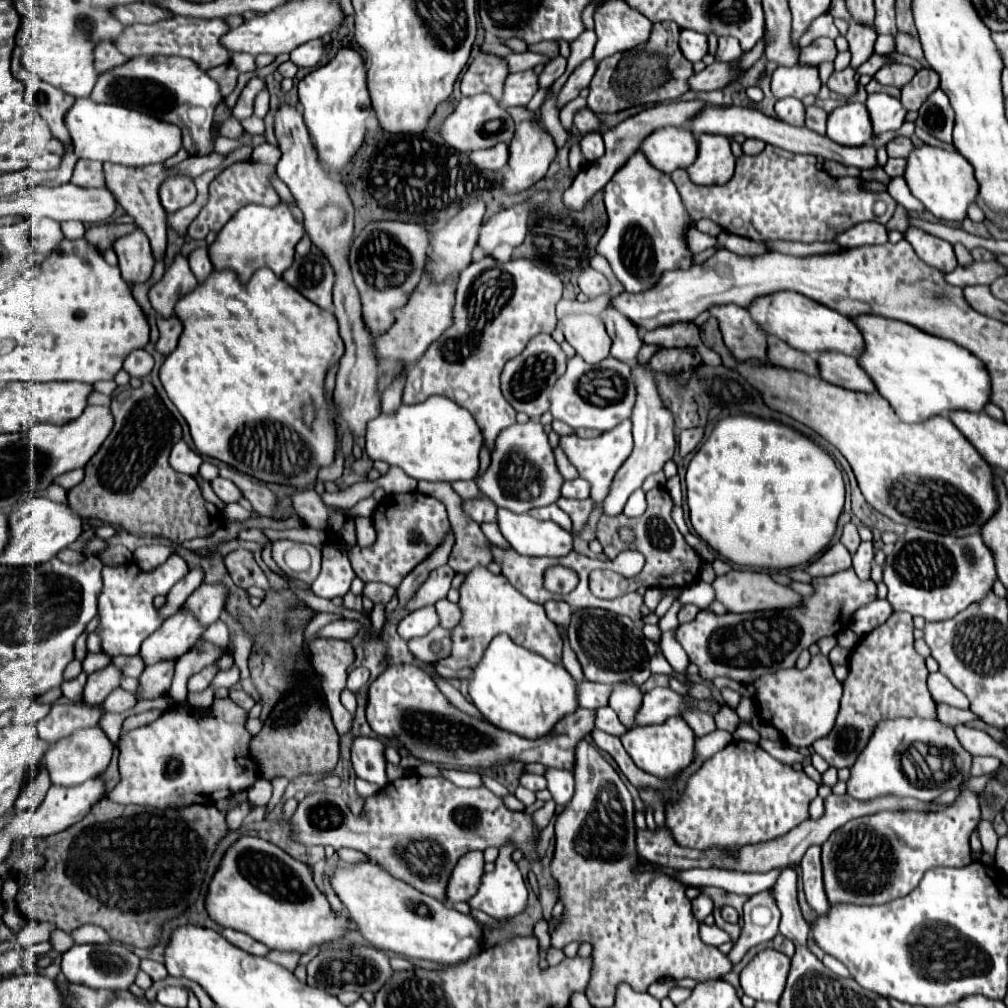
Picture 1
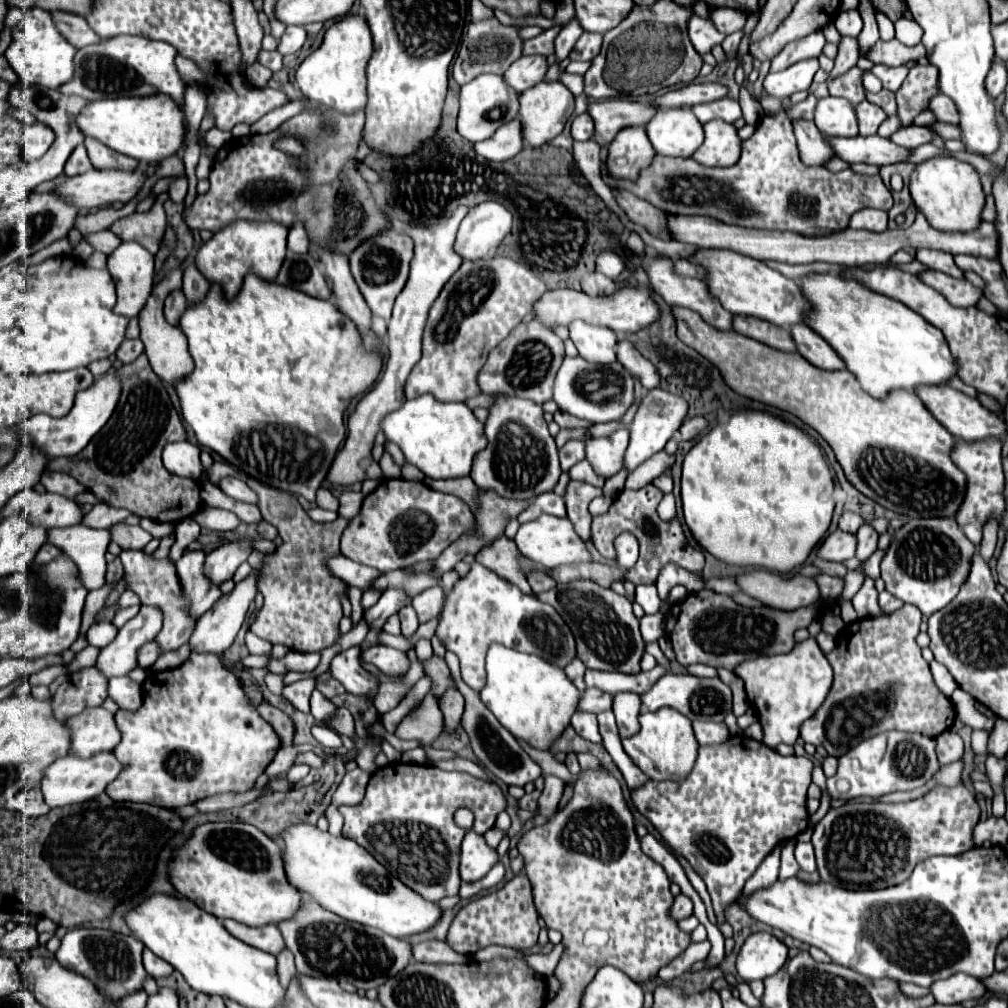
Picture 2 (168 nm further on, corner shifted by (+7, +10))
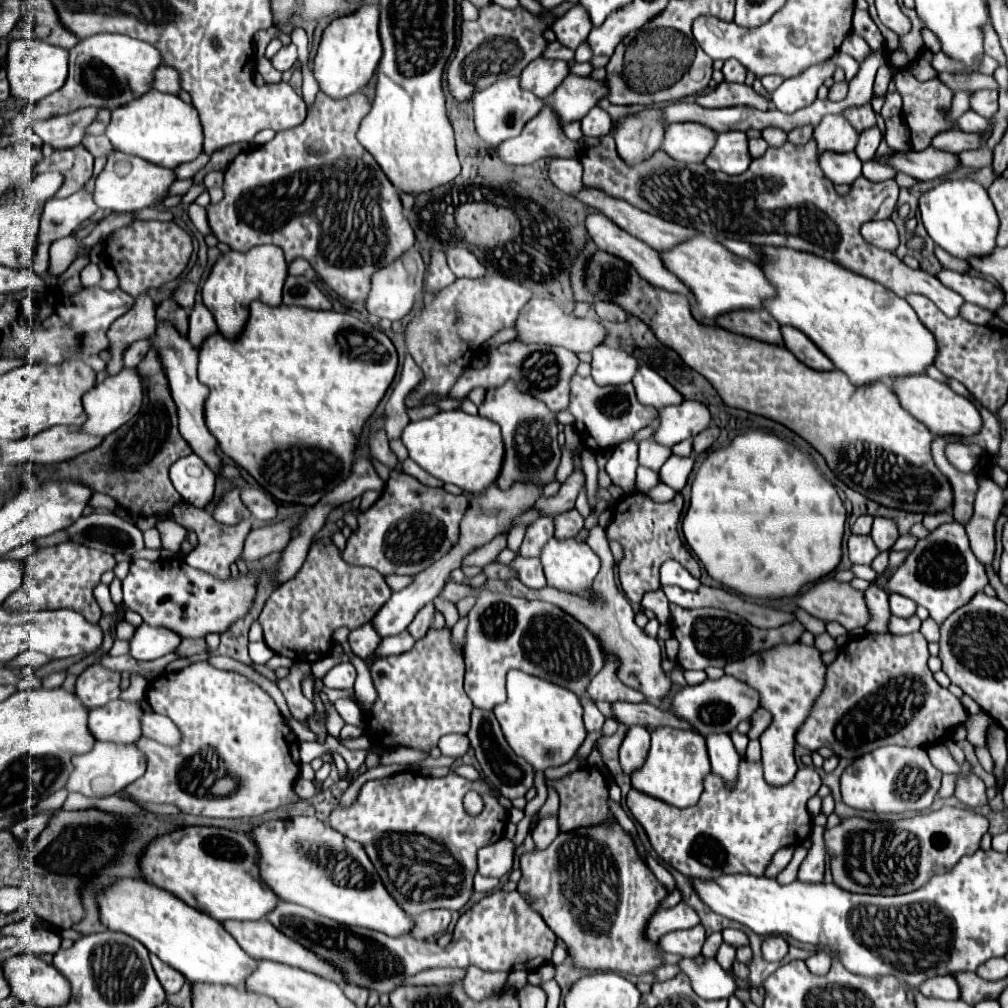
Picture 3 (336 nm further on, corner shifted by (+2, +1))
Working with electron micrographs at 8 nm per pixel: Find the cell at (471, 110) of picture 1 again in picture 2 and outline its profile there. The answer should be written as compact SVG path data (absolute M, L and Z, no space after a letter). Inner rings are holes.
M480 75L474 81L462 85L460 89L460 115L458 115L458 133L470 143L490 139L494 131L518 117L518 93L506 85L502 75Z

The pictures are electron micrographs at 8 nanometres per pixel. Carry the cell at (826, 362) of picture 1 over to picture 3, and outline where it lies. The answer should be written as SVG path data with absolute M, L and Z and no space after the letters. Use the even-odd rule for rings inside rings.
M781 326L781 330L783 330L785 348L789 348L805 366L821 372L835 370L833 362L801 330L795 330L793 326Z

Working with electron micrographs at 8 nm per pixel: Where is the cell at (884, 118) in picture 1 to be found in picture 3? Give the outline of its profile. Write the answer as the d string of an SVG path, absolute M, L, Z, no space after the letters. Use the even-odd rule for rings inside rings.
M871 126L871 128L863 130L863 132L859 134L859 142L857 142L857 146L855 146L857 156L859 156L863 162L871 160L871 158L875 156L875 152L877 152L877 146L879 146L881 140L883 140L883 134L881 134L879 126Z

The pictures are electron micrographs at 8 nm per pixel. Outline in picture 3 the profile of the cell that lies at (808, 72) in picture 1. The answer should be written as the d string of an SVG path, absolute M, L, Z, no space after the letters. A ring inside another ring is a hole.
M831 60L809 66L803 74L787 78L775 92L771 92L771 102L777 110L787 114L811 104L817 98L817 88L833 74L833 70L835 64Z

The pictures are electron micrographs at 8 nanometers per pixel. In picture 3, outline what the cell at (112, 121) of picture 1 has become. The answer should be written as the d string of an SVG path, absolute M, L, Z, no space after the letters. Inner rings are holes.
M151 90L151 94L143 94L143 98L117 108L111 114L105 136L111 140L115 150L139 156L163 168L175 168L183 162L191 162L203 152L203 130L193 104L159 90Z

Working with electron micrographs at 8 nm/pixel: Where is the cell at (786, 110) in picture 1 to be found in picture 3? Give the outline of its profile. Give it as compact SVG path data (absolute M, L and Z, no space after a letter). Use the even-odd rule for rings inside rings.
M819 152L819 168L827 180L837 184L851 184L861 176L861 160L855 152Z

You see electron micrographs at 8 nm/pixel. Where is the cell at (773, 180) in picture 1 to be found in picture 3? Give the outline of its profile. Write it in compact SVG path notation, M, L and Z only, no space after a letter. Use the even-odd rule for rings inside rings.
M607 138L599 150L583 150L579 160L585 168L583 182L587 188L621 198L663 220L691 226L707 236L713 234L739 238L755 246L785 246L811 252L883 284L901 298L907 294L923 294L933 300L943 314L957 316L965 304L957 292L943 286L935 276L905 266L893 252L867 244L859 234L863 222L879 217L891 218L899 194L895 180L871 182L859 176L851 184L851 190L841 196L835 192L835 186L819 174L819 166L815 166L815 152L815 138L799 146L787 140L779 148L769 146L767 152L761 158L753 158L749 170L739 176L709 172L705 164L675 162L661 150L639 166L627 166L617 156L615 142L611 138Z

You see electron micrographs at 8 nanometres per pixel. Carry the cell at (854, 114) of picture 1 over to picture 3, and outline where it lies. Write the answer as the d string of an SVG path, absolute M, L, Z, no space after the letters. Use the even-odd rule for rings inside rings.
M827 114L813 130L819 150L851 152L857 146L859 132L843 114Z

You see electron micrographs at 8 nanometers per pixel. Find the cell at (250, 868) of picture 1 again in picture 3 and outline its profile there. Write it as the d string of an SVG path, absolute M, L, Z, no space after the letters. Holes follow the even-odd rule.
M187 826L171 834L165 834L149 844L147 858L143 858L143 876L147 882L171 892L185 904L209 914L219 922L261 920L279 906L281 898L263 882L257 862L259 862L259 848L255 846L251 834L233 832L225 828L211 828L211 826Z

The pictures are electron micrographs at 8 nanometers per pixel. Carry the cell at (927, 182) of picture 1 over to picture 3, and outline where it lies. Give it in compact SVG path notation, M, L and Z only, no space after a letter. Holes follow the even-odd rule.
M947 178L919 198L921 220L937 246L955 258L985 256L995 248L999 218L987 190L973 178Z

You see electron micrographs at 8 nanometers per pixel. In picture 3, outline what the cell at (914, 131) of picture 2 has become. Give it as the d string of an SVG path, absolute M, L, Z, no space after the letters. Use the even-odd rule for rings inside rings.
M951 128L945 132L939 132L933 140L931 146L937 150L945 150L951 154L959 154L963 150L975 150L979 148L979 134L967 134L959 128Z

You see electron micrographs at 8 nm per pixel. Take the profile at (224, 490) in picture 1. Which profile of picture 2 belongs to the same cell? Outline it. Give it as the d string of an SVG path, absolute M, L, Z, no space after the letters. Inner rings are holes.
M226 477L220 481L220 489L230 495L232 499L238 499L238 501L244 501L244 503L258 503L258 495L242 481L242 479L236 479L236 477Z

